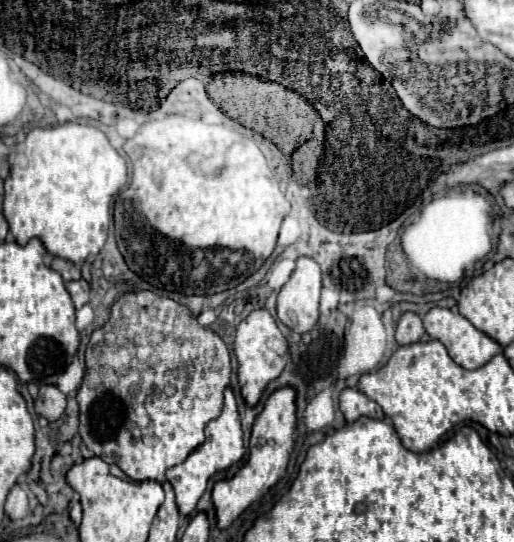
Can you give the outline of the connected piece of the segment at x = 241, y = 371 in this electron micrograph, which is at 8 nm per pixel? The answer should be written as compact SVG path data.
M256 309L252 311L236 329L236 339L234 339L234 353L238 359L238 381L240 381L240 391L248 407L254 407L264 389L268 387L270 381L280 377L286 357L288 357L288 343L280 329L276 327L276 321L266 309Z

